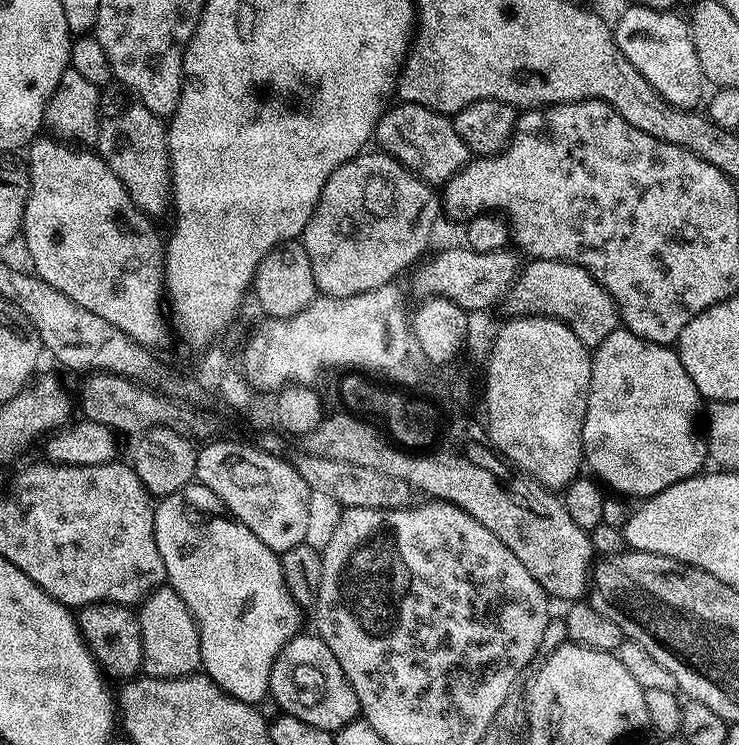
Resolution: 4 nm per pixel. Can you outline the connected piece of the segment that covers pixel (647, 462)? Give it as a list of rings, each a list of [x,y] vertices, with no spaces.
[[[623,326],[616,327],[610,334],[606,334],[604,341],[592,352],[592,369],[590,370],[590,394],[586,402],[586,418],[582,422],[582,446],[587,467],[592,467],[591,475],[601,485],[607,486],[613,493],[624,498],[647,498],[666,490],[666,486],[674,486],[674,482],[682,482],[691,476],[701,475],[709,463],[708,442],[705,433],[696,425],[696,419],[701,419],[702,397],[694,382],[690,382],[690,374],[686,374],[686,366],[682,366],[679,351],[662,344],[650,344],[647,340],[638,338],[633,332]]]

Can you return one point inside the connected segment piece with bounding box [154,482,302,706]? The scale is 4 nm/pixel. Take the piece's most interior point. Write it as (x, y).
(232, 583)

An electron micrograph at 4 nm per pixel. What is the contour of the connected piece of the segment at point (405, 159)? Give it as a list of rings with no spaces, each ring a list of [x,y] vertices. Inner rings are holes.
[[[394,104],[380,115],[376,124],[374,140],[380,143],[377,144],[379,151],[393,156],[401,166],[429,182],[447,182],[458,169],[468,163],[470,153],[466,142],[458,138],[458,132],[445,113],[417,104]]]

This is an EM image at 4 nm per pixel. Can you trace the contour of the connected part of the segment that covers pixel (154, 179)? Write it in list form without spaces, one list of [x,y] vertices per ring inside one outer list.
[[[113,82],[100,93],[100,129],[95,147],[126,186],[130,198],[149,217],[157,218],[172,204],[172,163],[168,157],[166,124],[131,92]]]

